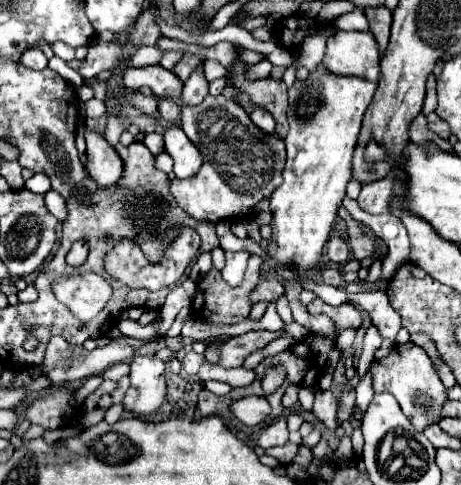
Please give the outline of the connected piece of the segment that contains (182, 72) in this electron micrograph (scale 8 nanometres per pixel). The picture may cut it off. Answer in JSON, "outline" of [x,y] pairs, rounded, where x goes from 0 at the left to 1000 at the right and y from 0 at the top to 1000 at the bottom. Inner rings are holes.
{"outline":[[[399,111],[399,120],[373,140],[373,148],[377,148],[395,169],[403,169],[408,157],[416,153],[416,144],[421,144],[421,136],[425,136],[430,128],[443,128],[443,124],[430,120],[430,115],[416,115],[416,111]]]}

